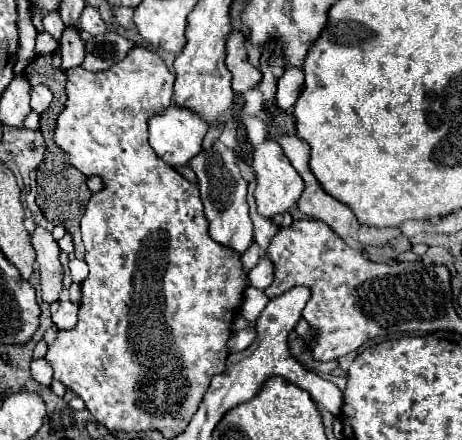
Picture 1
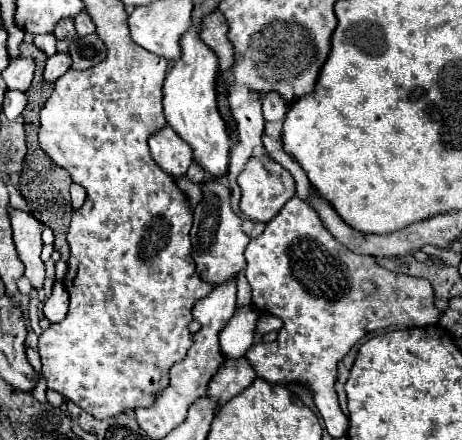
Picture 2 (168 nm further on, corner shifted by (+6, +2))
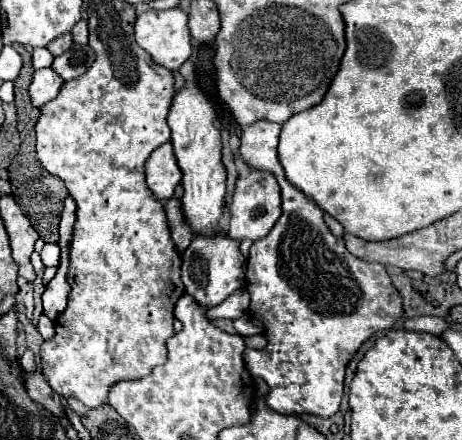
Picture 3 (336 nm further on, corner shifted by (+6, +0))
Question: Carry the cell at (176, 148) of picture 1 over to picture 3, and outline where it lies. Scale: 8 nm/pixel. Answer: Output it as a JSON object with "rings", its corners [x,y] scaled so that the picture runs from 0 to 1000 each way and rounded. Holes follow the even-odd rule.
{"rings":[[[372,325],[338,334],[338,343],[316,366],[316,416],[333,434],[338,452],[368,452],[394,411],[394,389],[385,389]]]}

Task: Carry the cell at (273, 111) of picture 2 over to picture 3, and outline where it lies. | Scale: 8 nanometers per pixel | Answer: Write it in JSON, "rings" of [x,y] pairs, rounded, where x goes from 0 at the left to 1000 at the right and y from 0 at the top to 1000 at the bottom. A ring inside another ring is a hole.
{"rings":[[[558,275],[524,302],[519,320],[519,352],[532,361],[532,370],[550,384],[589,389],[610,434],[610,489],[597,516],[576,539],[545,552],[532,616],[532,661],[545,675],[541,716],[571,734],[571,761],[580,770],[580,784],[567,798],[532,793],[528,820],[537,811],[532,839],[550,857],[567,857],[580,870],[584,893],[576,898],[576,916],[593,934],[628,943],[654,943],[667,934],[693,948],[719,948],[736,930],[745,893],[745,843],[753,820],[801,761],[810,761],[814,752],[844,748],[853,730],[870,725],[874,698],[870,675],[848,648],[831,602],[801,598],[753,575],[745,561],[745,543],[723,539],[706,516],[697,498],[697,475],[619,411],[597,348],[606,293],[610,284],[602,280]]]}

